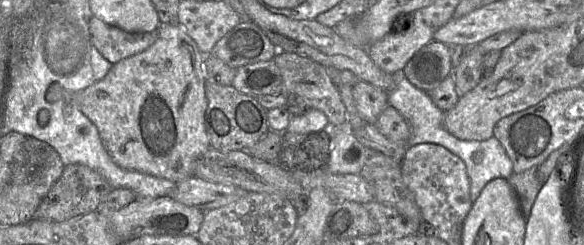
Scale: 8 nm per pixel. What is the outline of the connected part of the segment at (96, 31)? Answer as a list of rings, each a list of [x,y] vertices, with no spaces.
[[[95,16],[90,18],[89,30],[93,46],[112,64],[144,51],[158,36],[158,30],[131,33],[111,26]]]

